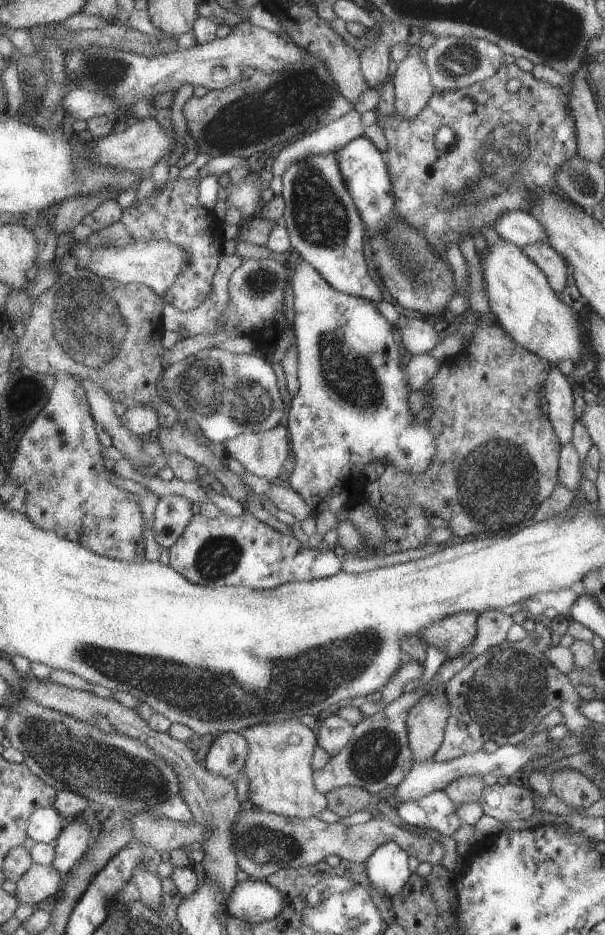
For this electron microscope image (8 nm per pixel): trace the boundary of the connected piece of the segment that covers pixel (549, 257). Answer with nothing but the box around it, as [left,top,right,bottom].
[521,241,571,293]

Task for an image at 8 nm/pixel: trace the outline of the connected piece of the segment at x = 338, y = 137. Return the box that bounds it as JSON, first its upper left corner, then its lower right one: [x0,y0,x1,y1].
[267,111,366,176]

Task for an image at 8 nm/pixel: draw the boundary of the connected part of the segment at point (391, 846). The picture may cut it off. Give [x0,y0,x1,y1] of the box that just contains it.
[365,841,412,897]

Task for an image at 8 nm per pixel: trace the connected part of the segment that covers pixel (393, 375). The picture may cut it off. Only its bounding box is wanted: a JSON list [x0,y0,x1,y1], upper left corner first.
[285,257,436,517]

